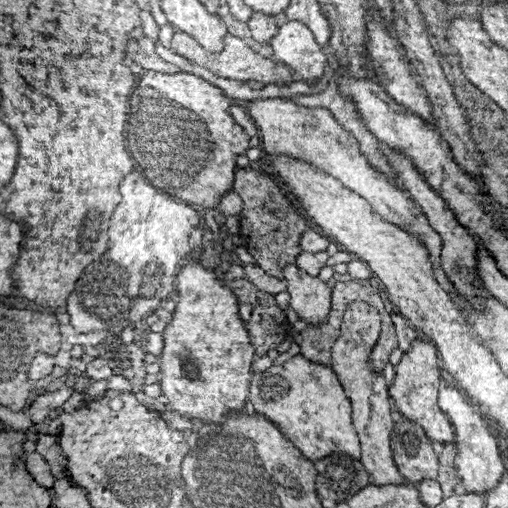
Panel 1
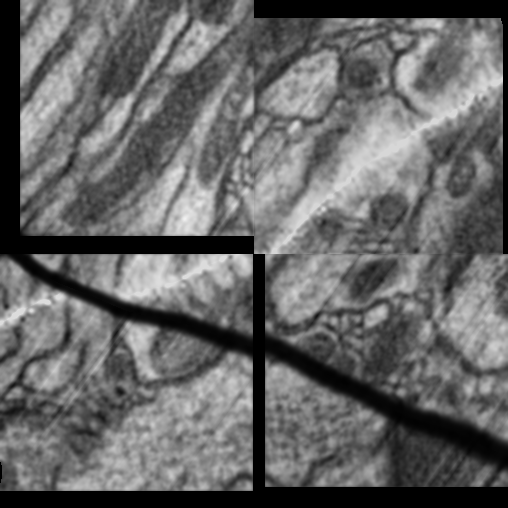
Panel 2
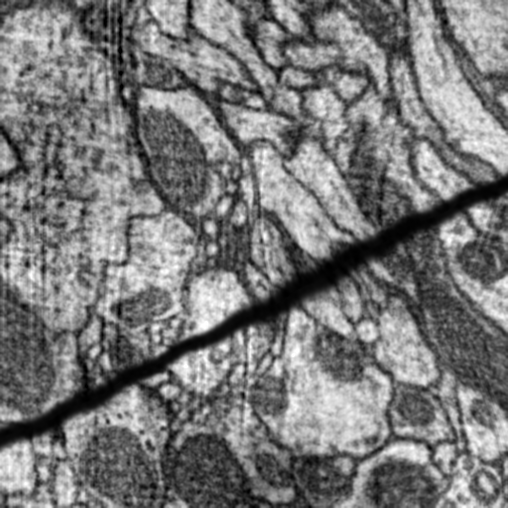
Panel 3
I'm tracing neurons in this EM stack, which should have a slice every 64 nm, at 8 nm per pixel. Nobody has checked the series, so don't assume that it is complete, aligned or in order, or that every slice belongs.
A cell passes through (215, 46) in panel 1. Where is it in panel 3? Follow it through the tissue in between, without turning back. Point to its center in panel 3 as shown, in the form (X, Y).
(167, 2)

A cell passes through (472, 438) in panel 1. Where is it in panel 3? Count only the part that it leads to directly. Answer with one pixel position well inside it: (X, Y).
(489, 430)

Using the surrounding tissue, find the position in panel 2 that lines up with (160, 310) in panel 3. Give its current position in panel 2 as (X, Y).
(328, 340)

